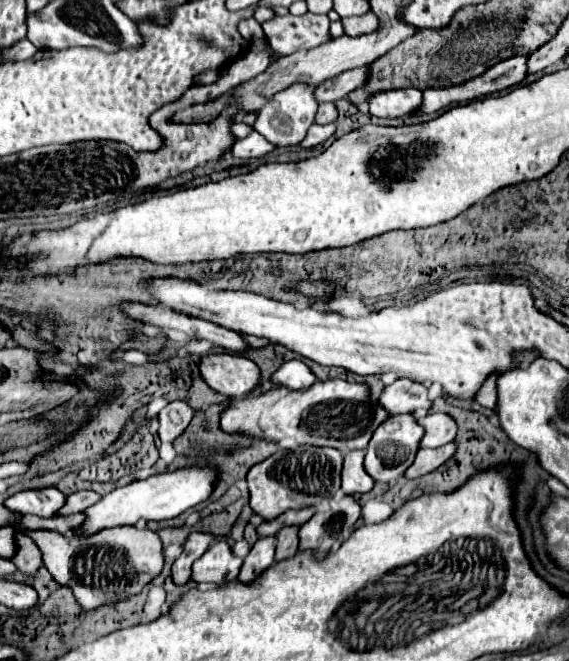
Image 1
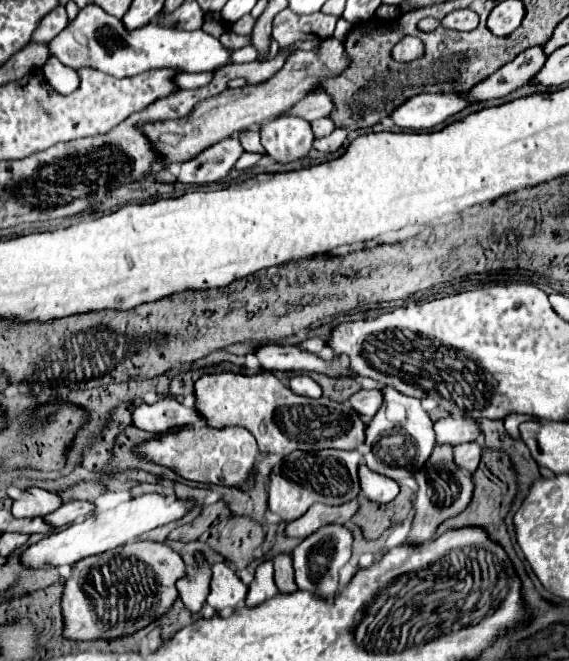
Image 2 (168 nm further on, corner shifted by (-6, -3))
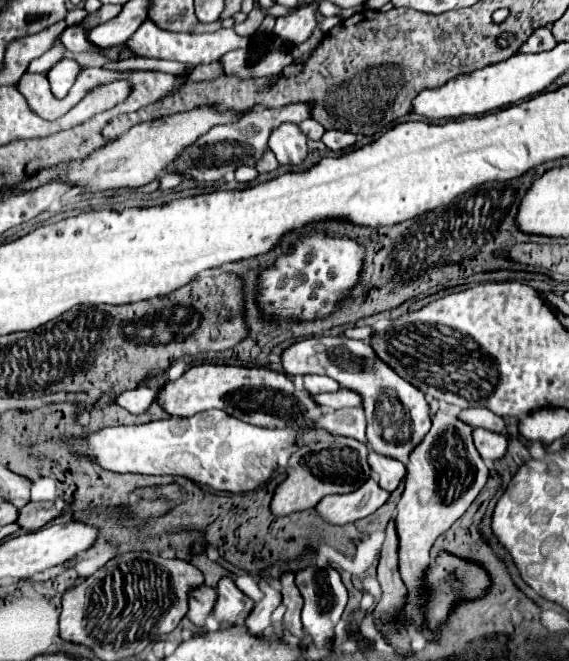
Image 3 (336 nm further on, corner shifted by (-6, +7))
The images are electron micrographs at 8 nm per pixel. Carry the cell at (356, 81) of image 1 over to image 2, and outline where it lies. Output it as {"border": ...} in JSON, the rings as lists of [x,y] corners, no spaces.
{"border":[[[321,88],[321,90],[311,92],[307,98],[299,100],[299,102],[295,104],[295,108],[289,110],[289,114],[299,114],[301,118],[307,118],[309,122],[313,122],[313,120],[317,120],[317,118],[329,116],[333,110],[335,110],[333,98]]]}

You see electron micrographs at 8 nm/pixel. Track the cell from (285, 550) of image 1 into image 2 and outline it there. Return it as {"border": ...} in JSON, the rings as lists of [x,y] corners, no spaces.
{"border":[[[291,554],[275,556],[275,584],[281,592],[293,592],[297,588],[293,578],[293,560]]]}

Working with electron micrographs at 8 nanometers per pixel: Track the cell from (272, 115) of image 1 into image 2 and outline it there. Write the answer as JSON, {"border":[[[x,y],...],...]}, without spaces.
{"border":[[[279,114],[267,118],[261,126],[261,144],[265,152],[281,164],[305,158],[313,148],[313,140],[311,124],[299,116]]]}

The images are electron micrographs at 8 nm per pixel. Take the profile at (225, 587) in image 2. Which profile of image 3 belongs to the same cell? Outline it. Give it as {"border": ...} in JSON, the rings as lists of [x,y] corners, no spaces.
{"border":[[[221,578],[217,586],[217,602],[215,602],[215,618],[221,626],[243,626],[249,612],[253,610],[253,602],[235,586],[231,578]]]}

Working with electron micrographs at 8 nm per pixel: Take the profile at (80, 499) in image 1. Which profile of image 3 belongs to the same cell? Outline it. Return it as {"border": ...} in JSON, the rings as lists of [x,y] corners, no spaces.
{"border":[[[29,502],[27,506],[23,506],[19,510],[19,516],[17,516],[17,524],[27,530],[27,532],[33,532],[33,530],[39,530],[43,528],[53,516],[57,516],[59,510],[55,508],[53,502]]]}

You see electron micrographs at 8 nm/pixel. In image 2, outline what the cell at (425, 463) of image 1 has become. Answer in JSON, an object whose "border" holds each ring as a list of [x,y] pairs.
{"border":[[[477,442],[459,444],[453,448],[453,460],[461,470],[473,472],[479,466],[479,458],[481,458],[481,446]]]}

